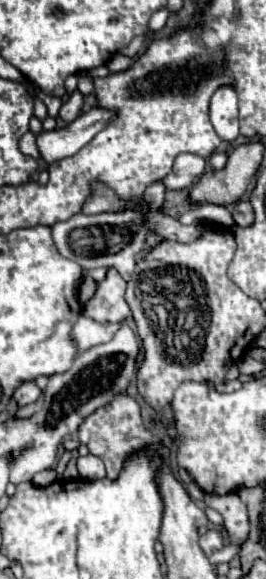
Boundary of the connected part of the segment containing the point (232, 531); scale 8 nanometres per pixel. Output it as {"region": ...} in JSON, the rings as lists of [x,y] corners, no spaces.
{"region":[[[236,491],[226,495],[206,495],[204,501],[208,507],[214,507],[224,517],[224,529],[228,535],[228,543],[220,551],[214,551],[214,555],[210,555],[210,563],[228,563],[232,557],[238,555],[238,547],[242,547],[250,531],[246,505]]]}

